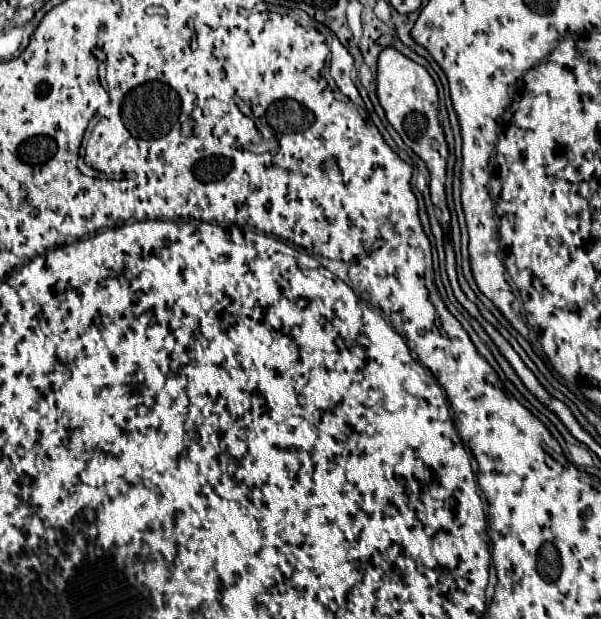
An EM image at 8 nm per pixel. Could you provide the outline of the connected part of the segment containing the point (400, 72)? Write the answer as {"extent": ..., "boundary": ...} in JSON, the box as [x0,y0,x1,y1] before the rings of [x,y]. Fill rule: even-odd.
{"extent":[377,48,450,226],"boundary":[[[385,48],[377,60],[377,98],[387,114],[389,124],[397,130],[403,142],[427,164],[429,168],[430,197],[441,211],[441,223],[449,226],[450,212],[446,203],[445,181],[447,164],[447,142],[439,124],[439,98],[437,86],[429,72],[417,62],[409,60],[395,48]]]}

